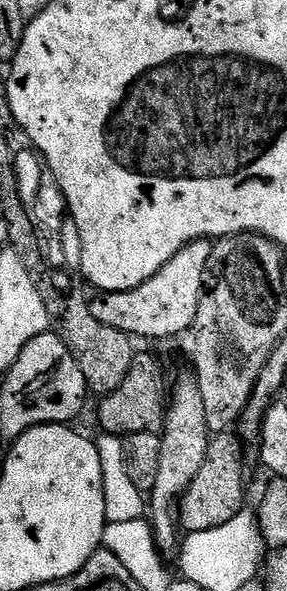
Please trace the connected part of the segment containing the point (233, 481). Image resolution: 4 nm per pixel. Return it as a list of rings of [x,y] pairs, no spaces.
[[[226,432],[213,434],[207,444],[207,460],[203,468],[199,468],[199,476],[191,480],[191,488],[181,498],[181,509],[179,511],[179,526],[185,534],[191,532],[207,532],[207,528],[219,528],[219,524],[227,524],[231,516],[235,516],[240,510],[246,509],[245,502],[245,454],[243,443],[236,433]]]

